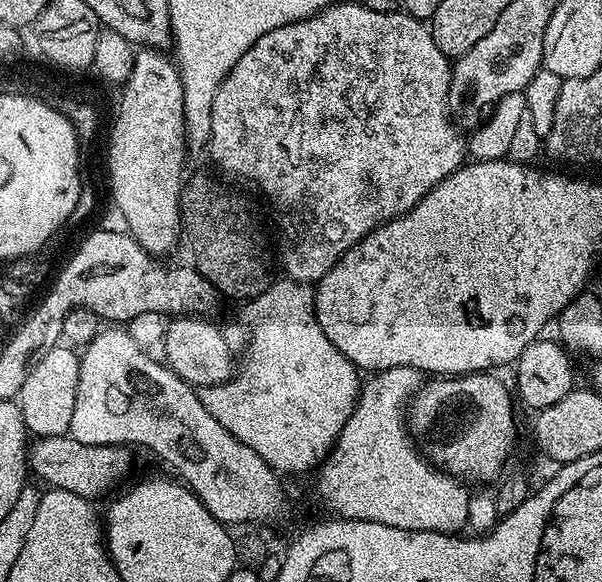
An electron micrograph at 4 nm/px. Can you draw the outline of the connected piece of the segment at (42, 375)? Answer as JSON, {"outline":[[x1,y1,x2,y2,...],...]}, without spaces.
{"outline":[[59,344,45,358,30,369,28,378,18,395,19,408,25,418,27,431,42,439,65,435,70,429,75,412,75,396,79,386,79,353,64,344]]}

